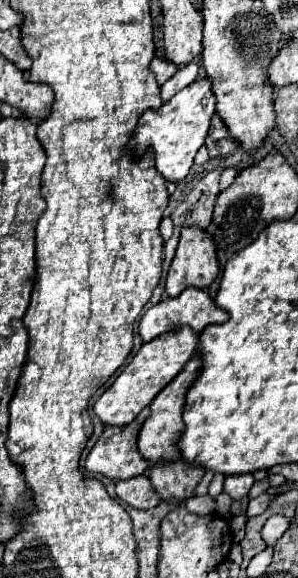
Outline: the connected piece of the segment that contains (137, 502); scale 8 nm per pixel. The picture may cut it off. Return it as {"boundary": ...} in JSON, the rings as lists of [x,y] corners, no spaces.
{"boundary":[[[147,475],[119,481],[117,483],[117,497],[135,509],[151,509],[161,503],[161,497],[151,487],[151,481]]]}

